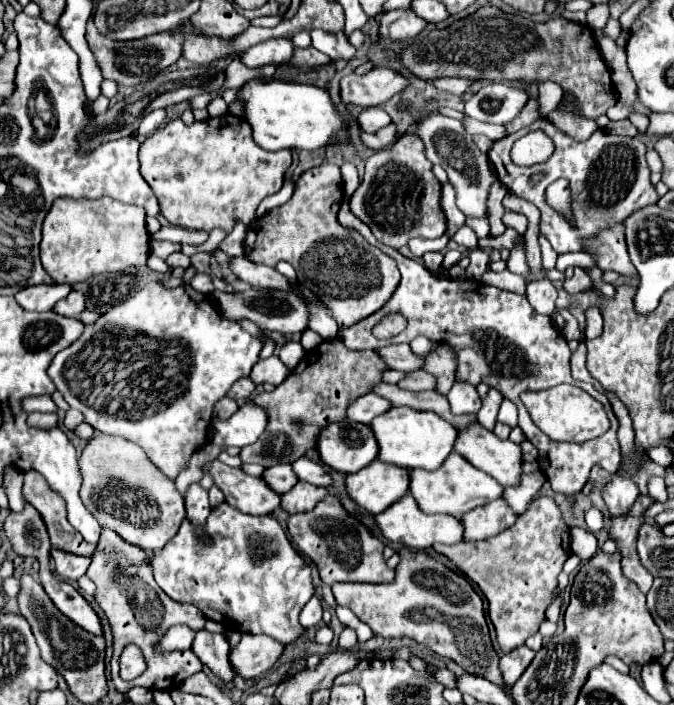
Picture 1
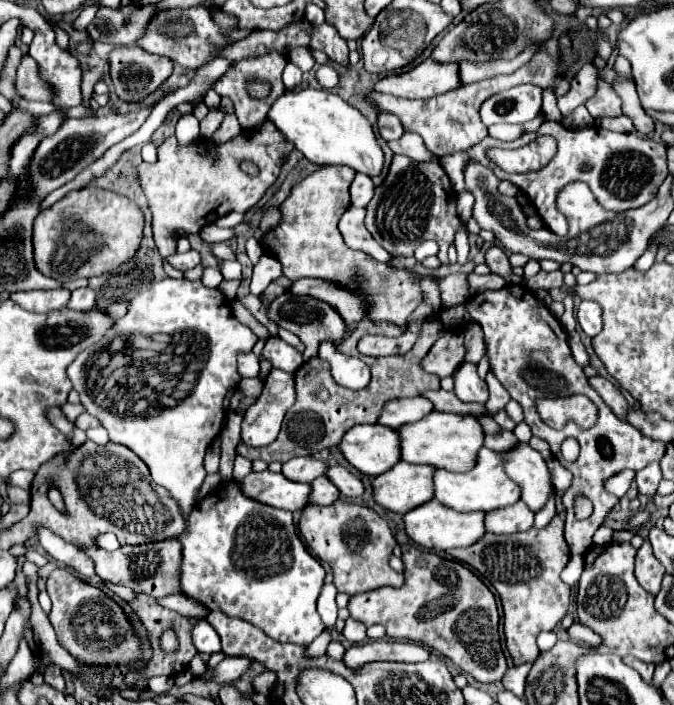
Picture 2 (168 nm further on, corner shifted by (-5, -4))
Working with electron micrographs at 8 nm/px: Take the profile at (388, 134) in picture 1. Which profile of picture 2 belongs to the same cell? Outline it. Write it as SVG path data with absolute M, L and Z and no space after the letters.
M405 132L399 140L391 140L387 144L393 150L393 154L403 154L403 156L409 156L411 160L417 160L417 162L431 158L431 152L423 146L423 140L419 136L415 136L413 132Z

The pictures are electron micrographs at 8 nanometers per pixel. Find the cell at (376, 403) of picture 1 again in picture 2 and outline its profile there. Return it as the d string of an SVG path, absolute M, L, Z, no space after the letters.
M423 396L403 398L403 400L389 400L383 406L383 412L381 412L377 422L383 424L383 426L389 426L389 428L399 428L403 424L411 424L411 422L421 420L431 410L433 410L433 404Z

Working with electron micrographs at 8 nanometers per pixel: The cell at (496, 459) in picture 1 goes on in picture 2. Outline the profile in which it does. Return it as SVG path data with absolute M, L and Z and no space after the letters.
M515 444L511 450L503 452L503 468L515 484L521 488L521 500L535 512L539 510L549 494L553 484L545 460L529 444Z

